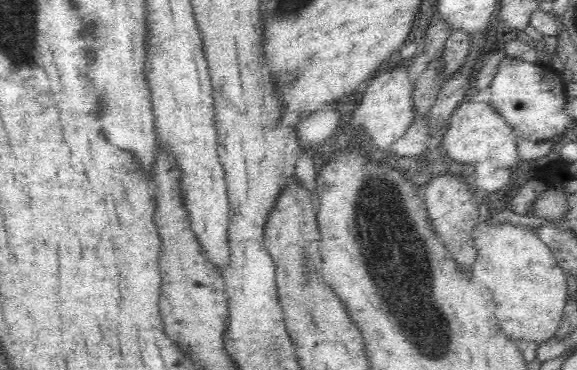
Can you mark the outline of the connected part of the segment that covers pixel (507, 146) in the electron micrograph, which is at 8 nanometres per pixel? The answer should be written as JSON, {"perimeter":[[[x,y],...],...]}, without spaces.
{"perimeter":[[[464,101],[456,106],[451,115],[450,124],[443,130],[443,147],[447,154],[460,163],[478,164],[481,160],[490,158],[492,165],[498,167],[516,167],[518,151],[516,143],[521,139],[519,133],[496,113],[489,102]]]}

